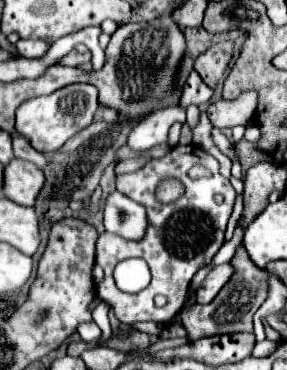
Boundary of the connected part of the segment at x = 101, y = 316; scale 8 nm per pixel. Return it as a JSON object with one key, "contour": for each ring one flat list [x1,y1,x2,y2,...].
{"contour":[[101,301,92,312,92,319,100,327,102,335,100,340,106,341,112,335,112,328,109,320,110,306]]}

